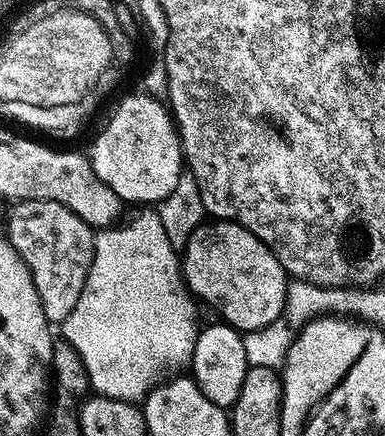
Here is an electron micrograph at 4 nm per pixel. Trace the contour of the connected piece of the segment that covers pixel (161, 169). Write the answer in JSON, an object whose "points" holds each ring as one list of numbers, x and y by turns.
{"points":[[146,92,127,95,94,140,89,161,94,174,124,203,158,204,166,199,181,176,183,161,164,103]]}

